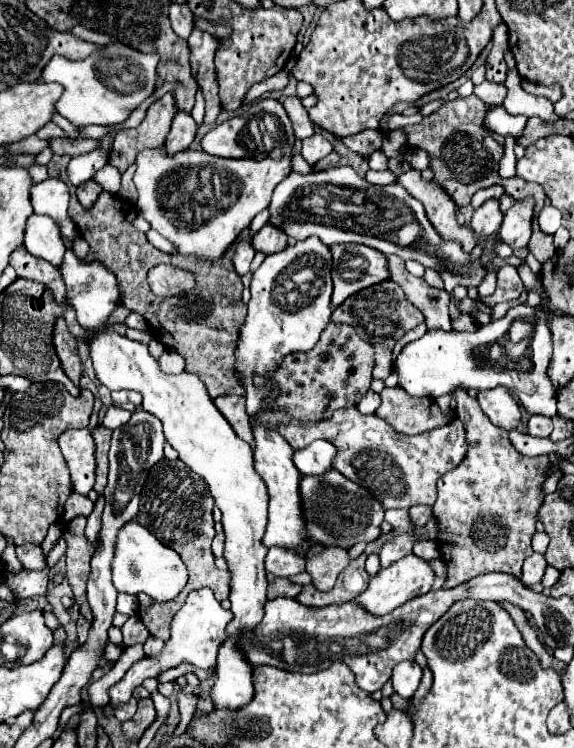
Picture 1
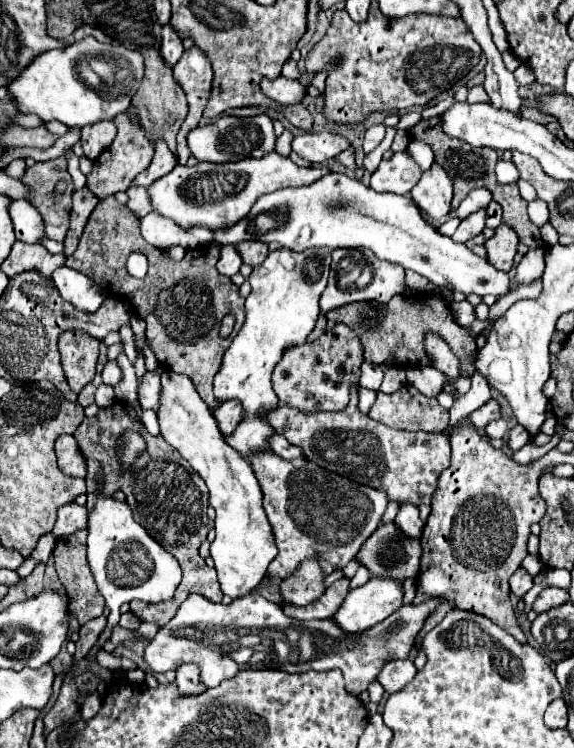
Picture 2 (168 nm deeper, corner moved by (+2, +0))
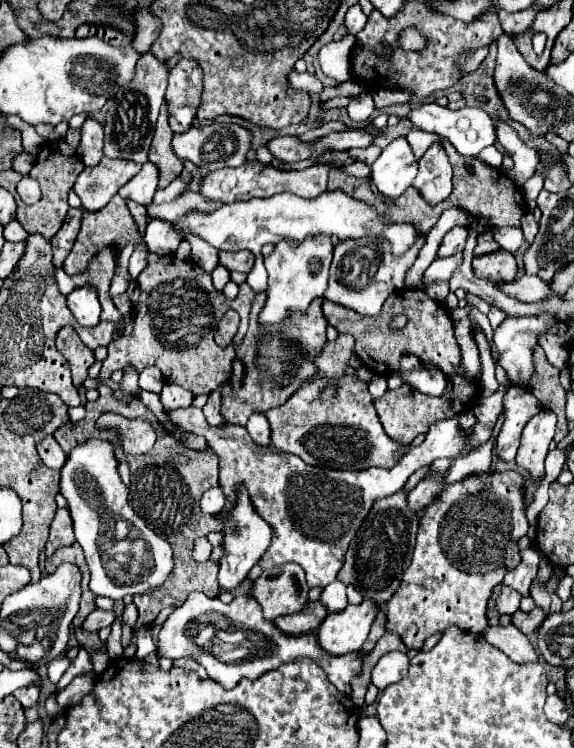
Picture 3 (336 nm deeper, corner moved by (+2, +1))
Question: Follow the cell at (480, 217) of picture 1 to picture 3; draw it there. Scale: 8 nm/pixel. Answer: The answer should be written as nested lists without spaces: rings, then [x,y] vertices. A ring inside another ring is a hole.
[[[455,226],[453,230],[449,230],[441,242],[441,248],[439,248],[439,258],[445,258],[445,256],[451,256],[459,250],[465,248],[465,242],[469,238],[469,228],[465,226]]]

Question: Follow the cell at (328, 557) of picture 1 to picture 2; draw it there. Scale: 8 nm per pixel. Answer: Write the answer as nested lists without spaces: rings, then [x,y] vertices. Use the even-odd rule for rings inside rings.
[[[317,561],[299,563],[293,577],[283,579],[281,583],[279,593],[283,597],[283,603],[291,603],[291,605],[313,603],[325,591],[323,579],[325,577],[321,577],[321,567],[317,565]]]

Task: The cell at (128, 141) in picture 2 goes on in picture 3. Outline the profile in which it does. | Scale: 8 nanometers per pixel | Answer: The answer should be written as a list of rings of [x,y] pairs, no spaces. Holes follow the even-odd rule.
[[[101,158],[97,166],[87,166],[77,182],[75,182],[75,192],[79,194],[83,208],[89,212],[99,210],[101,206],[107,206],[107,202],[113,198],[113,194],[119,192],[119,188],[131,180],[141,166],[137,162],[129,160],[109,160]]]

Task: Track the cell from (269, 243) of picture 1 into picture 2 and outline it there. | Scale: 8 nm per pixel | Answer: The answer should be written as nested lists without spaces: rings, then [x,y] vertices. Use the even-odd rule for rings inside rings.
[[[245,241],[241,245],[237,245],[237,253],[241,255],[241,261],[251,265],[251,267],[257,267],[259,263],[263,263],[263,259],[267,257],[267,245],[261,243],[261,241]]]

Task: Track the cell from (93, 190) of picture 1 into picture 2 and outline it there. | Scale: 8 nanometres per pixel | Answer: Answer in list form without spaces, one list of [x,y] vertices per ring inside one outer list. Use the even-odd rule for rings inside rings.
[[[81,189],[81,191],[75,191],[73,193],[73,211],[71,211],[71,227],[67,231],[67,237],[63,241],[65,249],[63,249],[63,255],[69,257],[75,249],[77,249],[77,243],[79,243],[79,237],[83,233],[83,227],[91,215],[91,211],[95,209],[97,205],[97,197],[93,197],[93,193],[89,193],[89,189]]]

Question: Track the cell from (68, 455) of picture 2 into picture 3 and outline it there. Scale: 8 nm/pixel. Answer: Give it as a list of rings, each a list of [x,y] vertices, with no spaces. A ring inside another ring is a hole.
[[[47,436],[39,446],[37,446],[37,452],[43,460],[45,466],[53,468],[53,470],[61,470],[61,464],[65,464],[65,452],[61,450],[61,446],[57,444],[57,440],[53,436]]]

